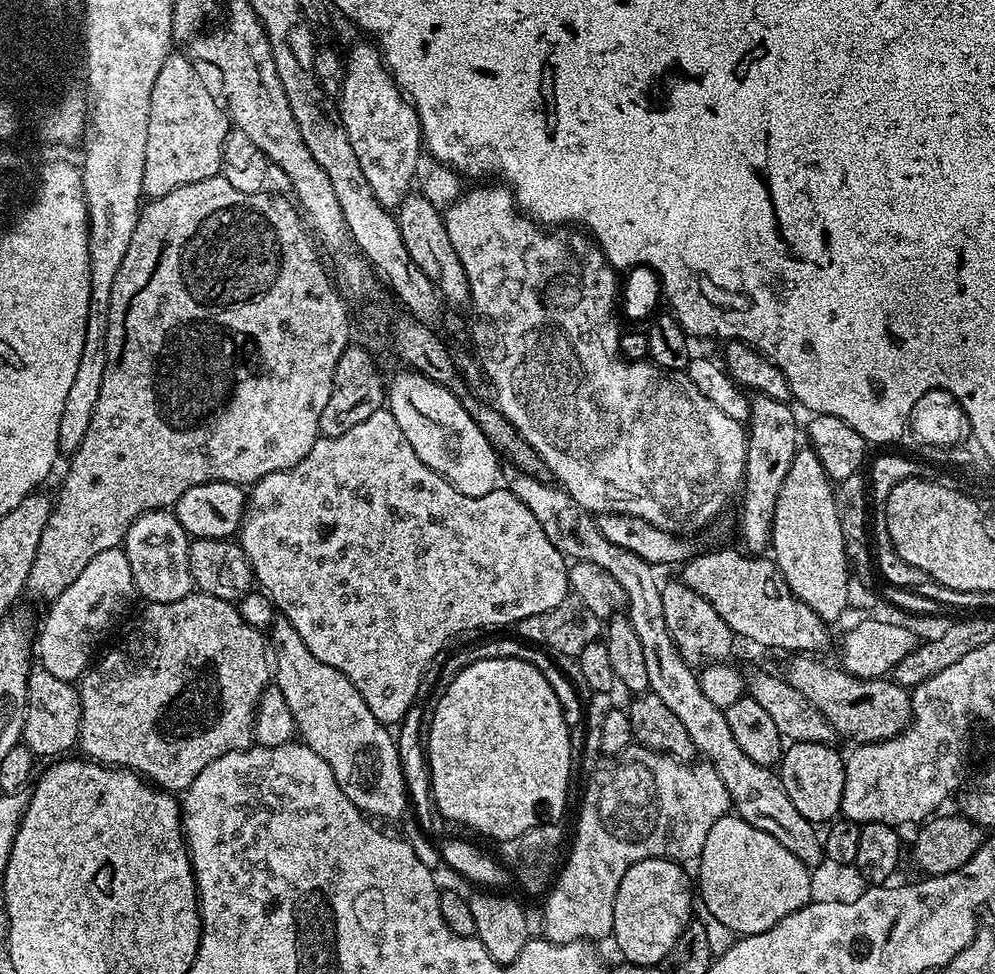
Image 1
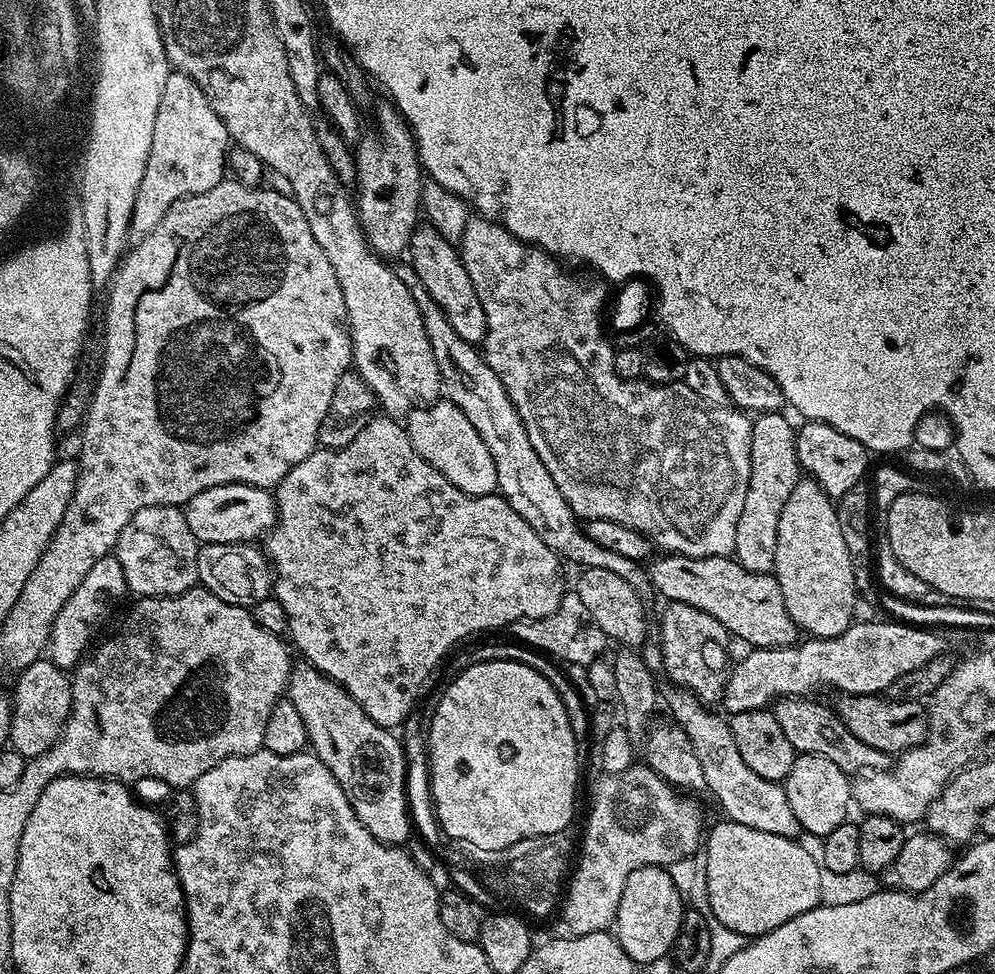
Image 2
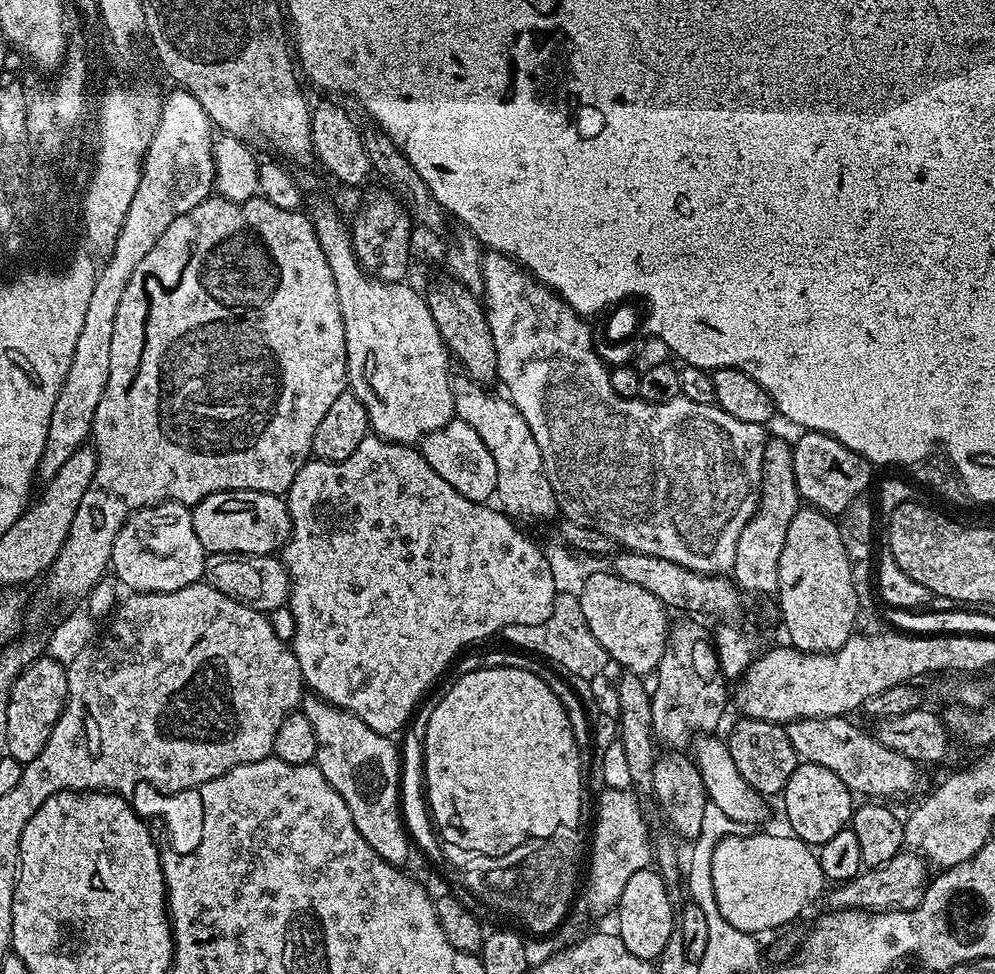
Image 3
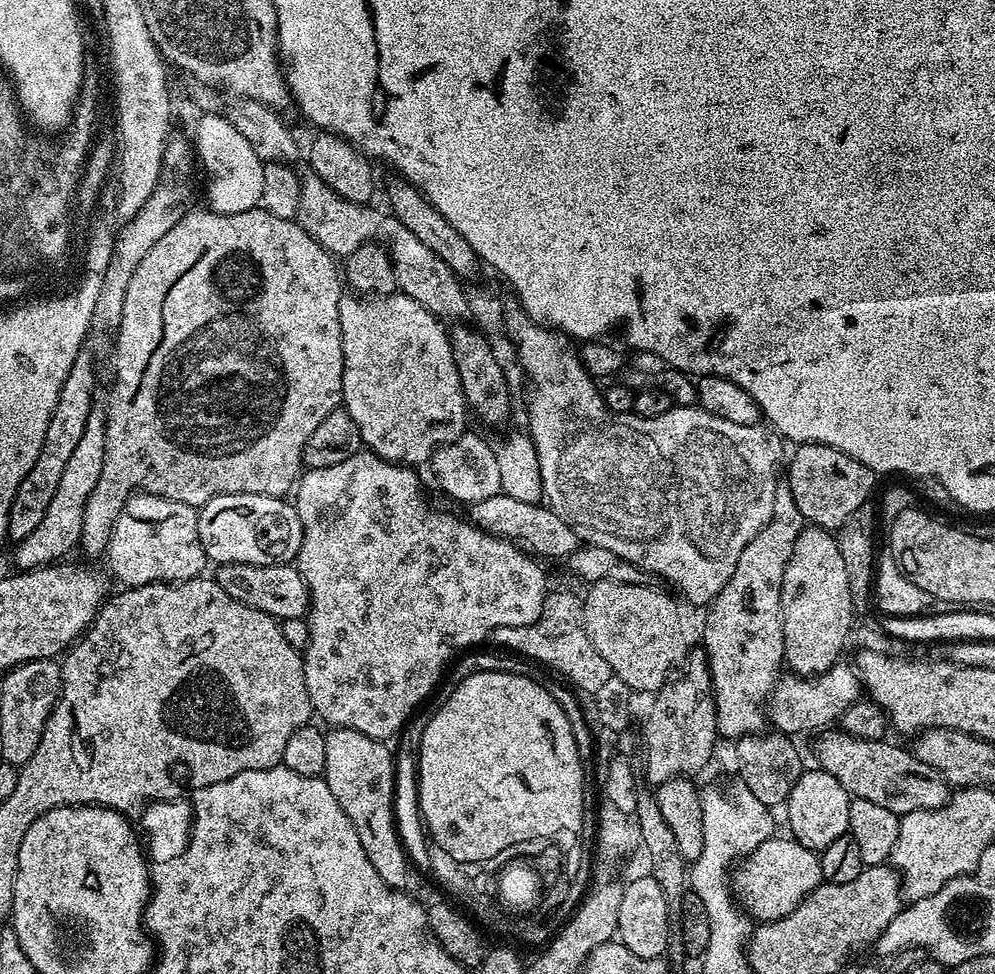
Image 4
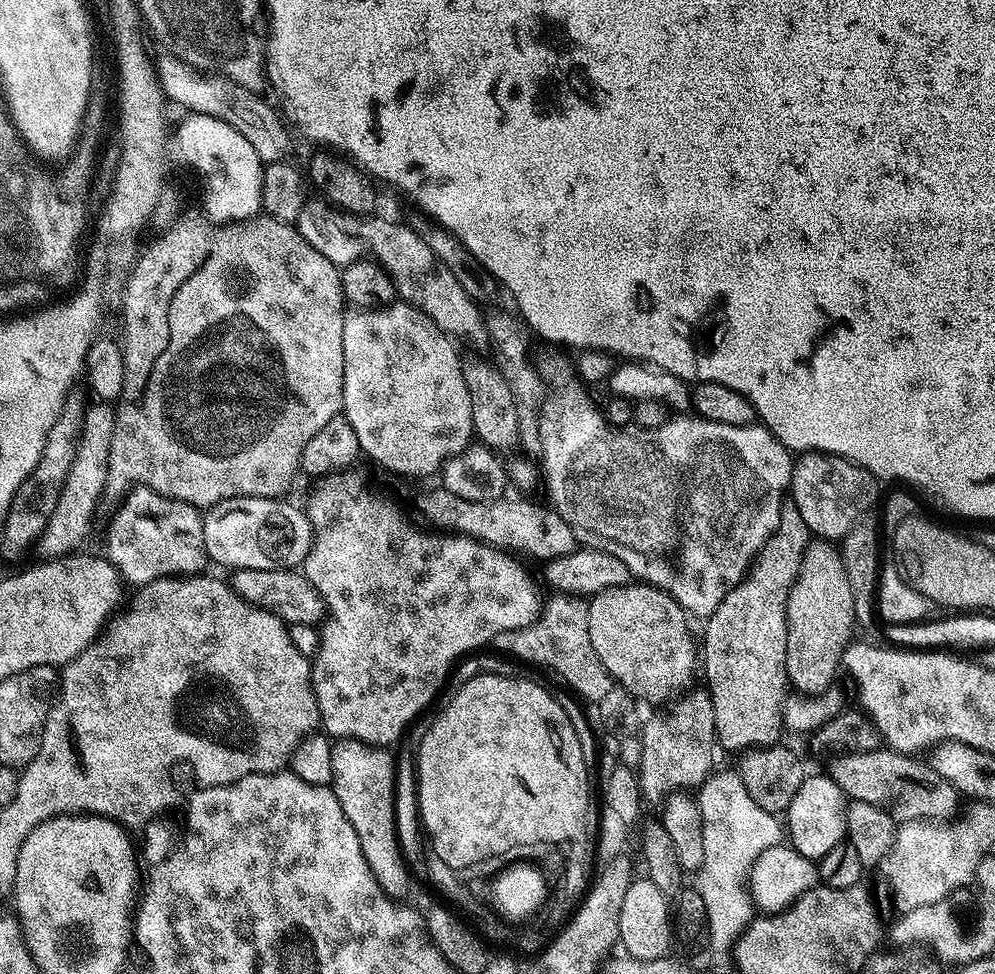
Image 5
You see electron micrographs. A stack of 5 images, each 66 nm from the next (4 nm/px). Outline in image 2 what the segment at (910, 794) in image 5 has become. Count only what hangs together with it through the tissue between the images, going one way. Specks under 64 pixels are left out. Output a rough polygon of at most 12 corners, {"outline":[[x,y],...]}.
{"outline":[[782,696],[774,713],[796,754],[822,754],[849,774],[889,767],[854,738],[835,707]]}

